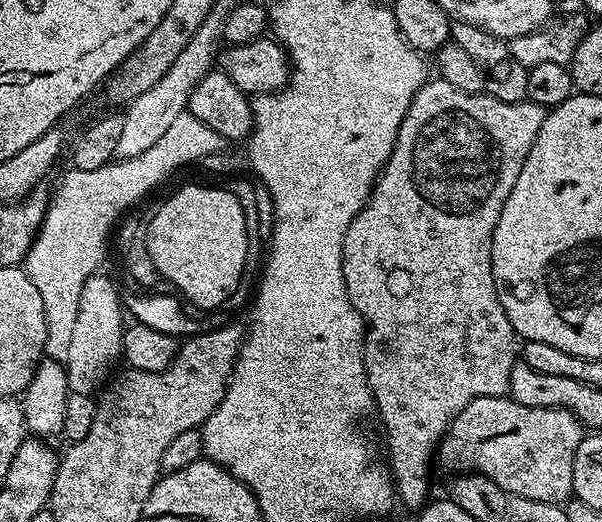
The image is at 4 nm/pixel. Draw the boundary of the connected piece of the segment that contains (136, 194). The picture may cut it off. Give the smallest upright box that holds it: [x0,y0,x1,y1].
[24,151,169,362]

